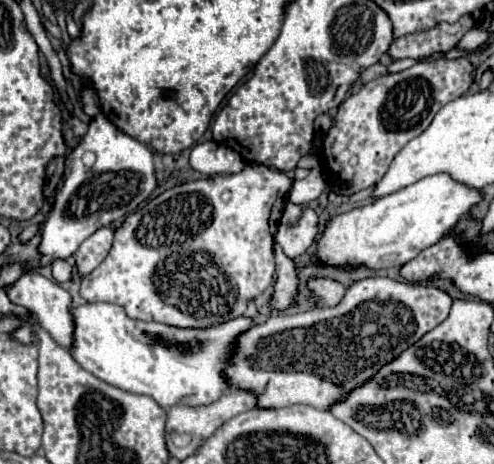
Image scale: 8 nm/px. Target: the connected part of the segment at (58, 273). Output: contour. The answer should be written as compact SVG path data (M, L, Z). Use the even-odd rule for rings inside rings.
M56 259L52 263L52 273L54 273L54 279L58 283L70 281L70 277L72 277L72 265L68 261L64 261L64 259Z

